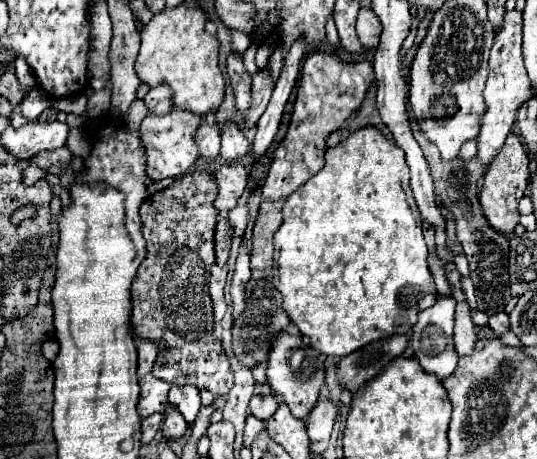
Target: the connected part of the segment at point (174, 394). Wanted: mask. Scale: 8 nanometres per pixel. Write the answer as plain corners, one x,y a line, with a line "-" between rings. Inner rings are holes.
172,386
170,388
170,394
168,394
168,400
178,406
178,410
182,412
184,420
186,422
194,422
198,410
200,410
200,392
196,386

